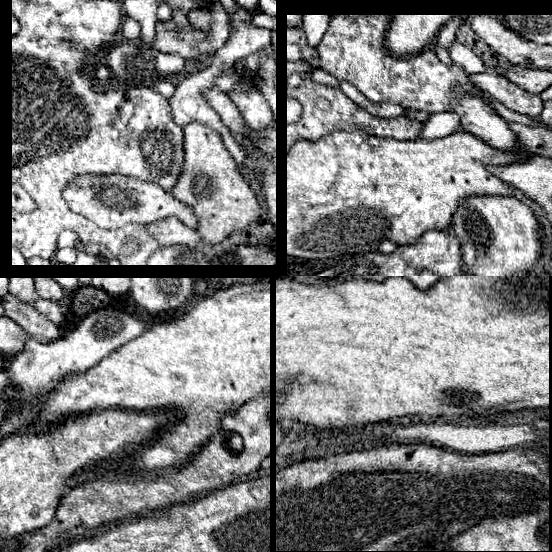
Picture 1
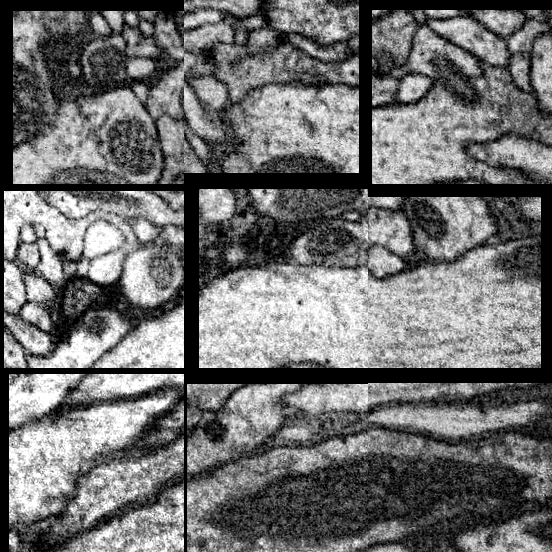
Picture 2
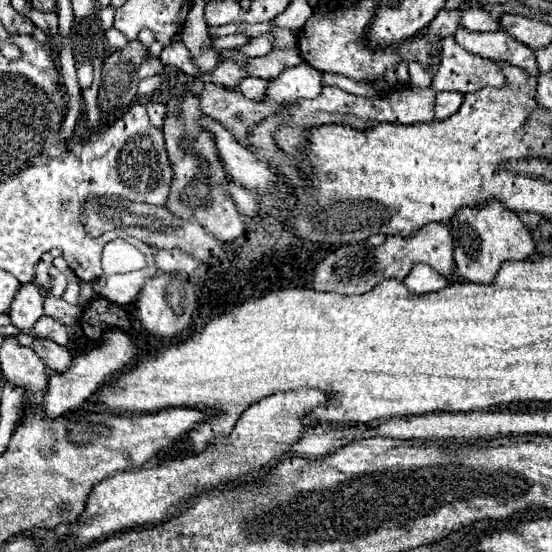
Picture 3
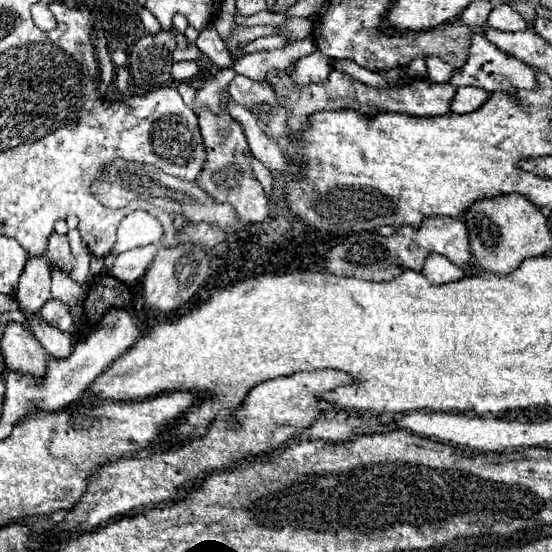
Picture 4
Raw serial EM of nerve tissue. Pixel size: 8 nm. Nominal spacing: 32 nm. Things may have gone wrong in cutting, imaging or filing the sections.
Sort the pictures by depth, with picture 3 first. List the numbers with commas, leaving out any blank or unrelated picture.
3, 4, 2, 1

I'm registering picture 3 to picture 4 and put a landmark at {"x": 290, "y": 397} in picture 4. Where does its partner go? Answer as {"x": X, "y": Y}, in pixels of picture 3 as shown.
{"x": 273, "y": 416}

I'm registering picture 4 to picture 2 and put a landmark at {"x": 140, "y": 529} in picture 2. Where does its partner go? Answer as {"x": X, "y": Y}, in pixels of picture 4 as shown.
{"x": 152, "y": 530}

